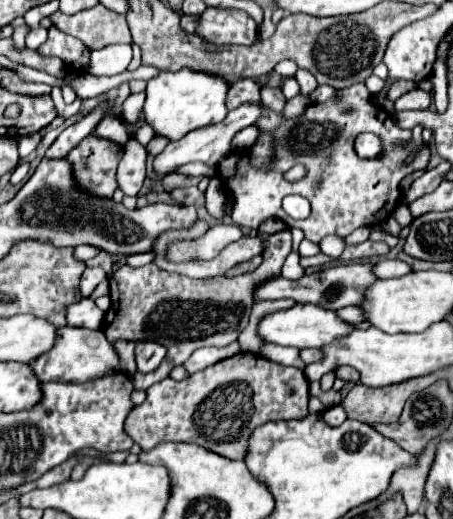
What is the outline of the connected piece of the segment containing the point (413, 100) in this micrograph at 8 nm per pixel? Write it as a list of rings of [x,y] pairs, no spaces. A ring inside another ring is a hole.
[[[417,87],[395,101],[395,111],[399,113],[399,111],[407,111],[407,109],[427,109],[429,105],[431,105],[431,95]]]

